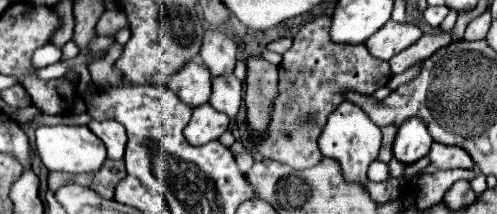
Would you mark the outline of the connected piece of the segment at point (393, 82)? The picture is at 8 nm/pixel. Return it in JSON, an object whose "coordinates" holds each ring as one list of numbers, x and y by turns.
{"coordinates":[[417,62,417,64,413,64,413,66,409,66,405,72,401,72,401,74,393,76,388,84,391,91,396,90,403,84,409,84,409,82,419,74,419,66,421,66,421,64,423,64,423,62]]}

